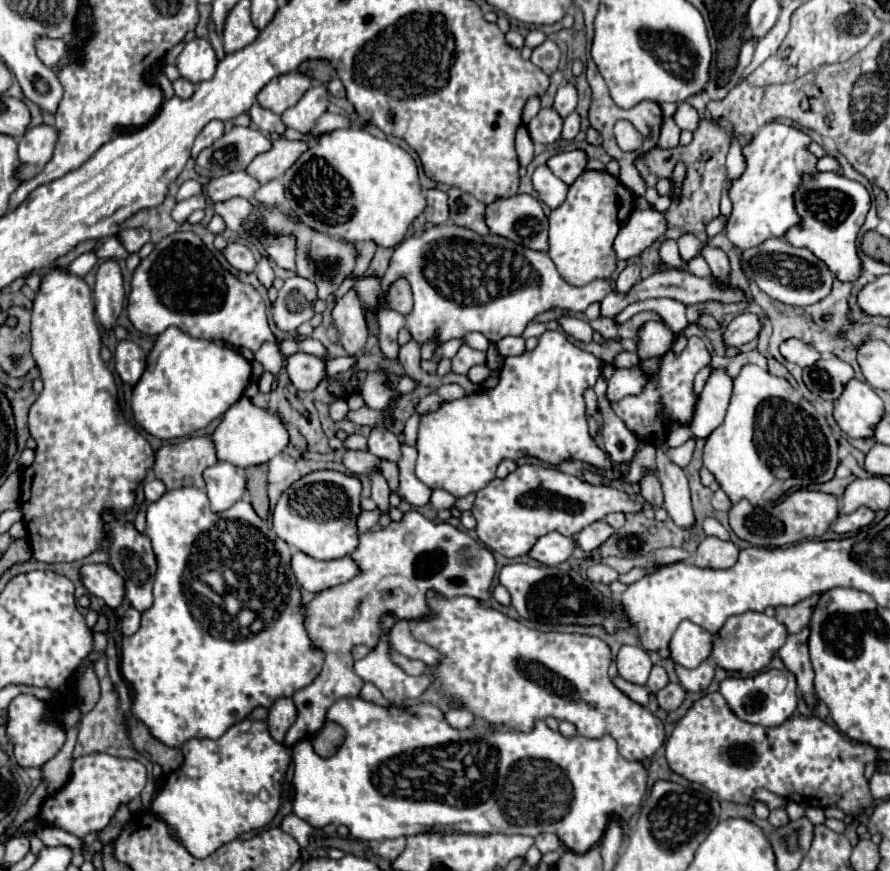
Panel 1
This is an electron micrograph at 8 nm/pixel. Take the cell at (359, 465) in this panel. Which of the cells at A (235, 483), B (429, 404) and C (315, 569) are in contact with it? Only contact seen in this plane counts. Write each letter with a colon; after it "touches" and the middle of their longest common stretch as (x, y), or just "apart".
A: apart
B: apart
C: apart

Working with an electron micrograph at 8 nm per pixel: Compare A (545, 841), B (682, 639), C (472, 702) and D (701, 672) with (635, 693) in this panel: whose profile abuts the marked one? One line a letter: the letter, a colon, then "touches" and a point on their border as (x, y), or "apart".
A: apart
B: apart
C: touches (621, 691)
D: apart

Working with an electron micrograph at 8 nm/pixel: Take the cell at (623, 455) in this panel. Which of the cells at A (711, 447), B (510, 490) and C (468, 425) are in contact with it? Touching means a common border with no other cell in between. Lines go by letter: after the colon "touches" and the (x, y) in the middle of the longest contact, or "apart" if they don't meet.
A: apart
B: apart
C: touches (613, 460)

